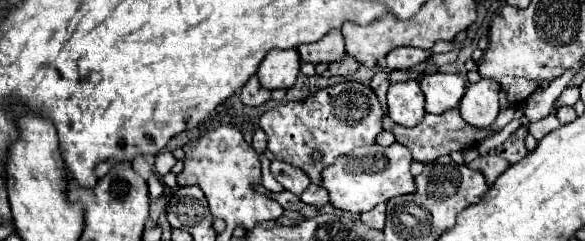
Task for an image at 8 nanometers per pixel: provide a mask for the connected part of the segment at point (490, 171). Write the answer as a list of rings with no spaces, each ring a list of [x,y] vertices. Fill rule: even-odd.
[[[479,156],[477,160],[469,162],[469,168],[481,172],[487,180],[487,186],[493,186],[497,176],[501,176],[509,168],[509,162],[501,156]]]

